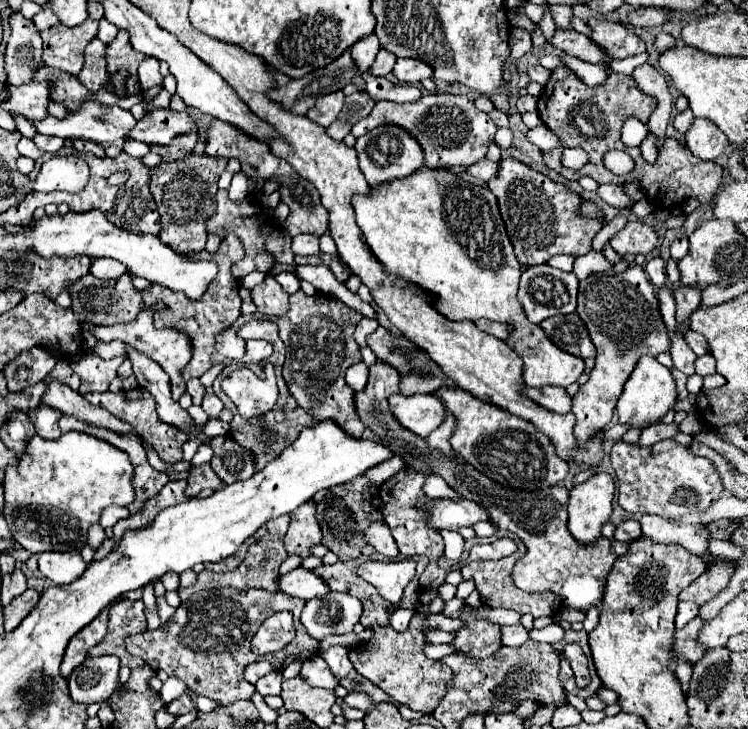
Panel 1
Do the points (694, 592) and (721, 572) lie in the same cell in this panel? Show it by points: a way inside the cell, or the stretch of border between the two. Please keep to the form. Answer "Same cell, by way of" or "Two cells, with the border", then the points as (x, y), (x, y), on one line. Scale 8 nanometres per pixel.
Same cell, by way of (704, 585)

